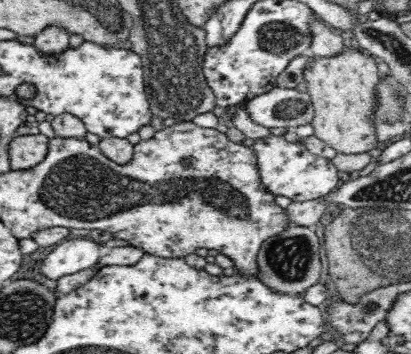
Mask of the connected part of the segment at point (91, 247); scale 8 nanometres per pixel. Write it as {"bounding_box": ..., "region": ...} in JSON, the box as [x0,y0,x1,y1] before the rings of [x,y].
{"bounding_box":[39,239,103,279],"region":[[[65,239],[46,256],[39,270],[41,276],[58,279],[95,266],[103,253],[91,239]]]}

